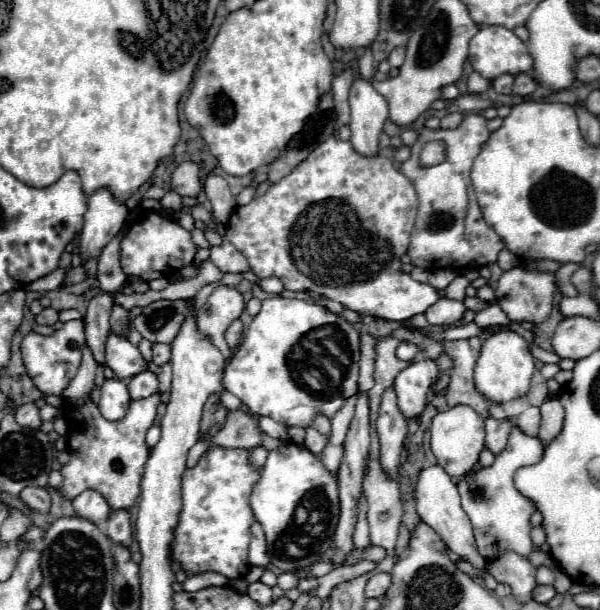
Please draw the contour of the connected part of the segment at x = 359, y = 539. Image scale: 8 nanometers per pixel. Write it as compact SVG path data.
M364 494L360 496L360 502L358 502L358 522L356 522L356 530L354 530L354 546L356 548L370 546L368 522L366 522L366 498L364 498Z

